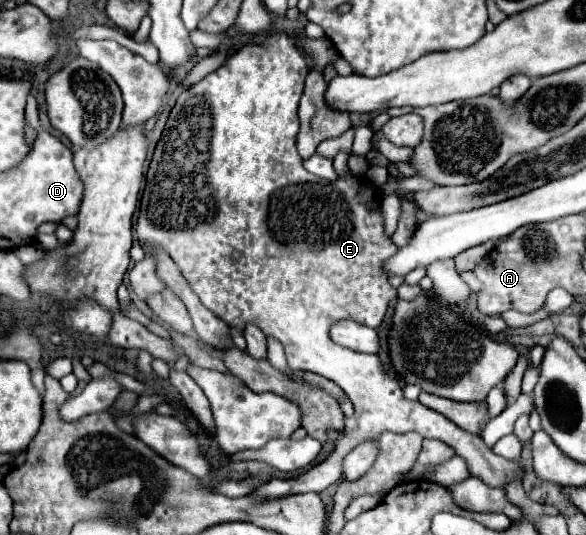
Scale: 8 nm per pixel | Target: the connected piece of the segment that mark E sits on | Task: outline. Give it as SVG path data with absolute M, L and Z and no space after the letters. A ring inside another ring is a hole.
M270 32L268 34L268 38L262 42L262 44L248 44L248 46L244 46L242 50L238 50L236 54L232 54L228 60L226 60L226 64L222 64L222 68L218 68L218 70L214 70L214 72L210 72L206 78L202 78L198 84L194 84L194 86L190 86L188 90L184 90L182 94L180 94L180 98L178 98L178 102L176 102L176 106L172 108L172 112L170 112L170 118L168 118L168 122L166 122L166 130L162 132L162 138L160 138L160 142L156 144L156 150L154 150L154 158L152 158L152 162L150 162L150 168L148 168L148 174L146 174L146 188L144 188L144 194L142 194L142 200L140 200L140 216L138 216L138 226L136 226L136 232L138 232L138 240L140 242L152 242L152 244L158 244L174 262L176 262L176 266L182 270L182 274L188 278L188 282L192 284L192 288L196 290L196 294L200 296L200 300L202 300L202 304L208 308L208 310L212 310L218 318L222 318L230 328L236 328L236 330L244 330L246 328L246 324L254 324L254 326L258 326L266 336L270 336L270 338L278 338L280 340L280 344L284 346L284 352L286 352L286 358L288 358L288 366L292 368L292 370L308 370L308 372L314 372L314 374L320 374L320 376L324 376L324 378L328 378L328 380L332 380L332 382L336 382L344 392L346 392L346 396L350 398L350 402L354 404L354 416L352 418L348 418L346 420L346 424L344 424L344 432L342 432L342 436L340 436L340 440L336 440L336 446L332 448L332 452L328 454L328 458L326 460L322 460L320 464L316 464L314 468L310 468L308 472L302 472L300 476L296 476L296 478L288 478L288 480L278 480L278 478L272 478L268 484L264 484L260 490L256 490L254 494L250 494L250 496L254 496L254 498L282 498L282 496L288 496L288 494L296 494L296 492L322 492L322 490L326 490L328 486L332 486L332 484L336 484L340 478L342 478L342 460L346 458L346 454L348 452L352 452L358 444L362 444L362 442L366 442L366 440L374 440L378 434L382 434L382 432L386 432L386 430L390 430L390 432L396 432L396 434L406 434L406 432L418 432L420 436L424 436L424 438L434 438L434 440L442 440L444 444L448 444L450 448L454 448L454 452L456 452L456 456L462 456L464 460L466 460L466 464L468 464L468 472L470 472L470 476L476 476L480 478L484 483L488 484L489 486L504 486L506 484L506 480L520 480L522 478L522 468L520 468L520 462L512 462L512 460L506 460L506 458L500 458L500 456L496 456L494 452L478 438L478 436L474 436L474 434L468 434L468 432L464 432L462 428L458 428L456 424L452 424L446 416L442 416L440 412L434 412L434 410L430 410L430 408L426 408L424 404L420 404L420 402L412 402L412 400L406 400L404 398L404 394L402 394L402 388L400 388L400 382L394 378L394 376L390 376L390 374L386 374L384 372L384 368L382 368L382 362L380 362L380 358L376 356L376 354L360 354L360 352L354 352L354 350L348 350L348 348L342 348L342 346L338 346L338 344L334 344L334 342L330 342L330 334L328 334L328 330L330 330L330 326L332 326L332 322L334 320L344 320L344 319L351 319L354 321L358 321L358 323L364 324L366 326L377 328L381 325L382 320L384 318L384 314L386 314L386 310L388 310L388 306L390 306L390 302L392 300L396 300L396 288L388 282L388 276L386 276L386 272L384 272L384 262L390 258L390 256L394 256L394 252L398 252L398 246L392 242L392 236L388 236L386 232L384 232L384 216L382 216L382 208L380 208L380 204L382 204L382 198L384 198L384 194L382 194L382 190L378 188L378 186L374 186L372 182L368 182L368 180L362 180L362 178L358 178L358 176L354 176L354 174L346 174L346 176L340 176L336 182L328 182L328 180L324 180L324 178L318 178L318 176L314 176L314 174L310 174L310 172L306 172L304 170L304 166L302 166L302 158L298 156L298 152L296 152L296 136L298 136L298 130L300 130L300 120L298 120L298 102L300 102L300 96L302 96L302 90L304 90L304 80L306 80L306 76L308 76L308 72L310 72L310 58L308 58L308 54L300 48L300 44L296 42L296 38L294 36L288 36L286 32L282 34L282 32Z

